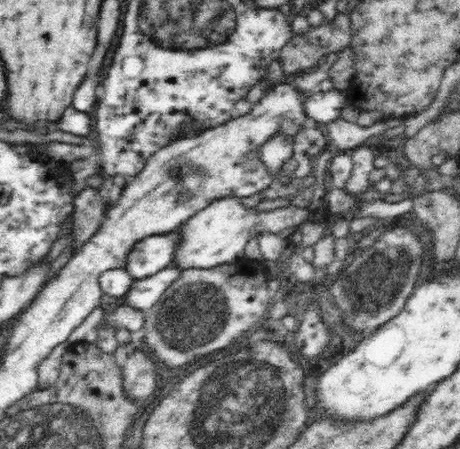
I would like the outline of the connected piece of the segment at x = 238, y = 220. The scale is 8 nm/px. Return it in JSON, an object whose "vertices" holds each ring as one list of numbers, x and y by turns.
{"vertices":[[225,196,224,200,212,201,177,229,182,232,182,240,178,242,178,252,171,266,182,272,191,268,211,269,224,263,236,262,238,258,245,256,244,246,248,238,264,233,294,236,300,226,309,220,308,215,308,208,291,204,266,214,258,214,252,208,246,210,238,202,238,197]]}

